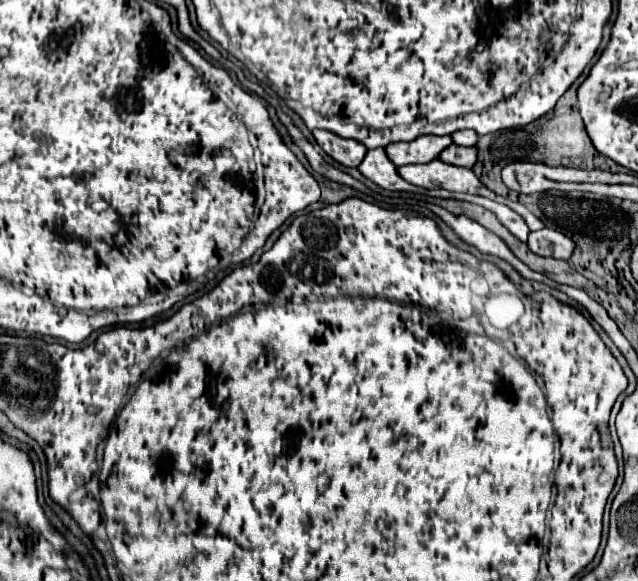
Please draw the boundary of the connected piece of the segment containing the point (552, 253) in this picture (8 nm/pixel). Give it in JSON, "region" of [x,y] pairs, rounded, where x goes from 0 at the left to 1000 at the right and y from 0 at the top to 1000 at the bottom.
{"region":[[[864,392],[832,399],[826,423],[832,434],[839,434],[845,441],[861,441],[861,444],[876,444],[876,448],[892,448],[892,441],[901,430],[895,410],[889,410],[886,403],[879,403],[873,396],[864,396]]]}

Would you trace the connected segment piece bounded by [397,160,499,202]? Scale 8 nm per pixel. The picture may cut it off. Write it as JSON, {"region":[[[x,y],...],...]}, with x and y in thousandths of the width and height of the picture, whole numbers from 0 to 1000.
{"region":[[[679,275],[669,282],[629,286],[629,289],[622,289],[622,296],[629,299],[629,306],[635,306],[635,313],[657,320],[657,324],[669,324],[669,327],[697,324],[707,330],[748,334],[748,337],[760,337],[760,341],[782,348],[782,337],[776,330],[770,330],[766,324],[760,324],[748,310],[748,303],[741,303],[741,296],[735,289],[704,286],[691,275]]]}

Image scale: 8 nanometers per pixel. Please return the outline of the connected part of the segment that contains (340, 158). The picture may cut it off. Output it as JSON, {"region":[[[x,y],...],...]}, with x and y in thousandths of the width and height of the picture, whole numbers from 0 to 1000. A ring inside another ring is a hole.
{"region":[[[491,224],[491,238],[513,269],[519,269],[541,289],[560,289],[575,262],[569,248],[560,248],[547,238],[534,238],[516,224]]]}

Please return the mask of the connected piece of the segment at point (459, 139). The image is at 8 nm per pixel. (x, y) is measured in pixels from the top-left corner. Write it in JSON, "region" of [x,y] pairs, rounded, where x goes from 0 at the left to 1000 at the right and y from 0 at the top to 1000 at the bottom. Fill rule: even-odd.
{"region":[[[716,224],[707,231],[707,238],[716,251],[745,251],[748,244],[748,231],[741,224]]]}

